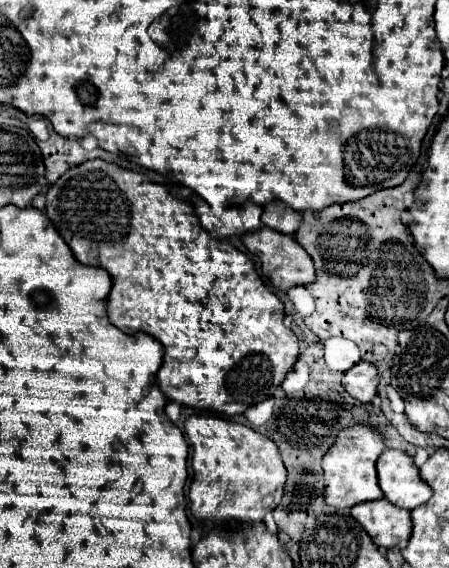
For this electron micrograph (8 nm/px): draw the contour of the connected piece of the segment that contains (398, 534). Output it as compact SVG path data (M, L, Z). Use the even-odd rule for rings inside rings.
M386 498L374 502L360 502L350 508L350 514L382 548L392 548L396 544L404 548L406 542L410 540L412 534L410 510L398 508Z

